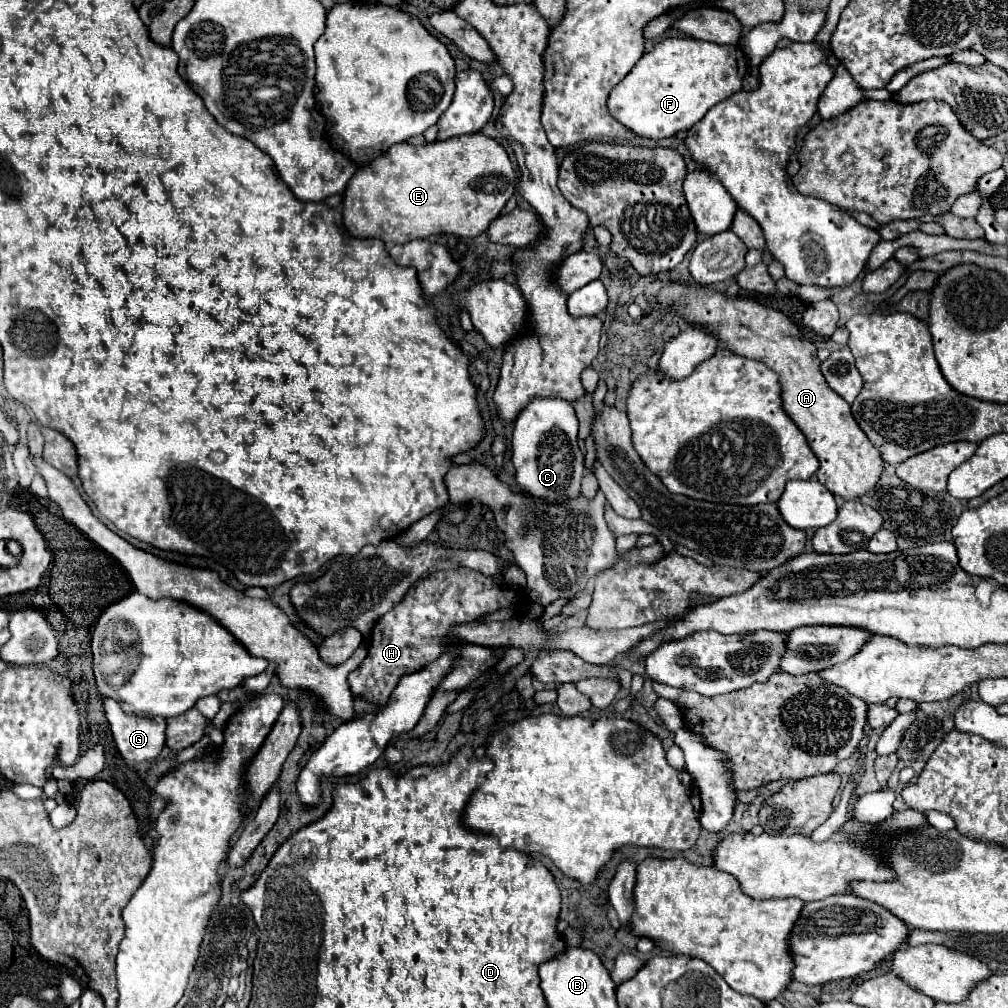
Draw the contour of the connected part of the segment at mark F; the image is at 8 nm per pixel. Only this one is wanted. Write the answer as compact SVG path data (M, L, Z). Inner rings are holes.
M689 36L665 38L651 52L645 52L643 58L635 64L635 68L613 88L613 92L609 94L609 112L623 126L631 128L637 136L651 140L669 138L681 130L689 130L705 116L705 112L711 106L741 90L741 80L745 72L747 72L747 58L743 50L735 46L719 46Z

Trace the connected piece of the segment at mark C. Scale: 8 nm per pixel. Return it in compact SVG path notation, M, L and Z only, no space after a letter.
M535 398L515 420L513 426L513 438L511 438L511 462L515 466L515 480L521 488L521 494L541 500L547 504L553 504L555 500L567 502L569 498L577 498L581 494L581 480L585 472L585 456L579 448L577 440L579 420L573 410L573 406L567 400L561 398Z

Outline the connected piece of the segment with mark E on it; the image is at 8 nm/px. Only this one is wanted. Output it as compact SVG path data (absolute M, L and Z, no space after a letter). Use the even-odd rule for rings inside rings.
M481 132L425 146L399 144L351 178L343 194L343 222L353 236L375 236L387 246L431 234L475 238L501 214L515 190L517 178L507 152Z

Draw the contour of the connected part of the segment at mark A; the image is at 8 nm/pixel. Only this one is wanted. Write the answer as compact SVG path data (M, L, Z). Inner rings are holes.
M667 282L661 288L657 302L663 310L673 310L687 324L713 334L723 348L729 348L737 356L759 360L777 372L783 410L805 434L821 464L817 470L819 482L825 484L829 492L851 500L875 486L883 470L879 450L857 426L851 416L851 406L829 388L819 370L817 348L809 340L801 340L801 332L789 316L761 306L751 298L729 298L725 292L711 290L709 286L701 286L697 282Z

